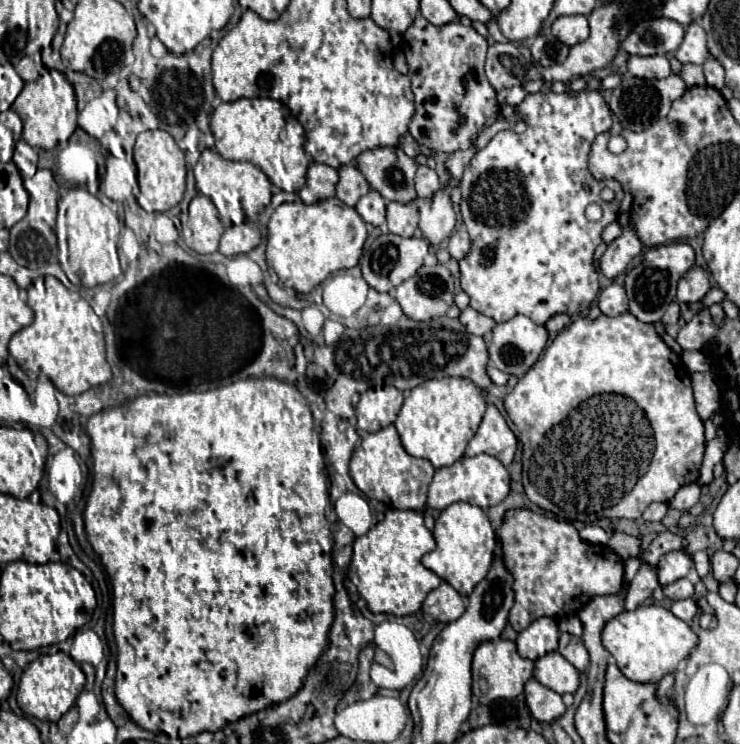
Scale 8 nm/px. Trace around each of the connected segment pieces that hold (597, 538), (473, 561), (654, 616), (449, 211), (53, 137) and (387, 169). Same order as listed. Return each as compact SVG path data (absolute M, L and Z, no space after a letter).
M587 524L579 531L580 537L591 544L606 545L609 534L596 524Z
M455 502L447 506L435 520L433 536L437 548L423 556L423 566L435 572L441 580L449 582L461 596L469 596L473 588L487 576L493 562L493 552L497 548L497 536L485 510L467 502Z
M639 606L633 612L621 612L603 628L603 646L617 660L619 670L633 682L657 684L665 674L677 670L677 664L697 646L697 634L663 606Z
M445 190L429 200L419 202L419 230L433 244L439 246L455 228L455 210Z
M54 69L43 70L35 82L27 82L11 108L23 120L23 140L29 142L29 146L33 148L51 150L59 144L63 136L65 140L69 140L69 136L77 128L78 110L75 91L66 77Z
M383 146L365 150L357 156L357 168L387 202L409 202L417 198L413 176L417 162L409 158L399 146Z

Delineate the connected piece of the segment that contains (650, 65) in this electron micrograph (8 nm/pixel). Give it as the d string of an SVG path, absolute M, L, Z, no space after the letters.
M629 56L627 72L637 78L667 78L671 74L669 60L665 56Z

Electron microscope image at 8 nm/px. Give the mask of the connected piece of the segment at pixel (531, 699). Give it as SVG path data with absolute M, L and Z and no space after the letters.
M535 678L525 684L527 706L535 720L539 722L553 722L565 714L565 704L561 696L545 686L541 686Z

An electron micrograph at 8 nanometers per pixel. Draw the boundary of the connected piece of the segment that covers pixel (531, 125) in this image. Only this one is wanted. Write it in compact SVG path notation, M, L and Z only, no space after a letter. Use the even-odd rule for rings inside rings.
M545 84L537 94L529 94L517 106L517 116L527 124L525 132L517 134L515 130L501 130L483 150L479 150L471 158L469 166L465 166L465 172L463 172L463 200L461 200L459 208L461 208L461 218L463 218L465 226L467 226L469 238L471 238L471 252L463 260L459 260L461 288L469 294L471 306L477 312L493 318L495 322L507 322L509 318L513 318L517 314L523 314L523 316L531 318L537 324L545 324L551 316L557 316L557 314L569 314L569 316L581 314L583 310L589 308L589 304L597 296L597 292L599 292L599 280L597 280L597 272L593 268L593 252L601 244L601 232L603 232L603 228L619 218L619 206L621 206L621 200L623 200L623 186L617 180L595 180L589 174L589 170L587 170L587 154L589 154L591 142L595 140L597 134L609 132L611 126L613 126L609 104L601 96L601 92L597 92L597 90L581 90L581 92L563 92L563 94L557 94L557 92L551 90L549 84ZM603 188L611 188L615 192L615 200L613 202L603 202L601 200L599 194L601 194ZM593 202L603 208L603 218L599 222L591 222L585 216L585 208L589 204L593 204Z

